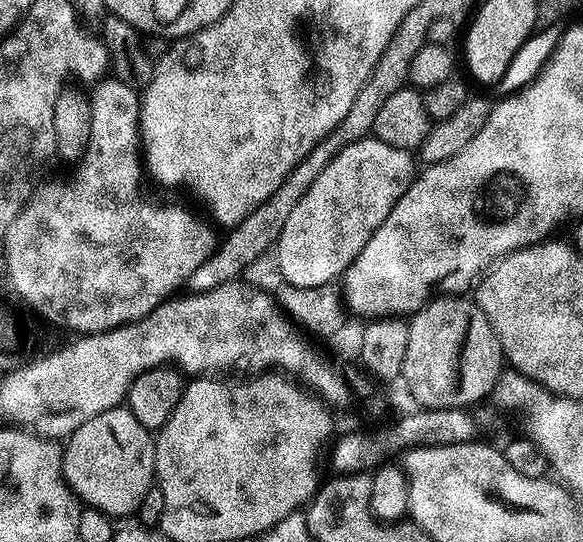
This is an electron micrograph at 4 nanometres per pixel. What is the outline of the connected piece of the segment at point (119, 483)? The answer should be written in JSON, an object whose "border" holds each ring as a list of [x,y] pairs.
{"border":[[[128,407],[103,411],[87,419],[64,442],[61,462],[65,482],[88,508],[106,513],[111,519],[132,518],[143,503],[143,495],[155,485],[154,440],[154,434],[135,419]]]}

